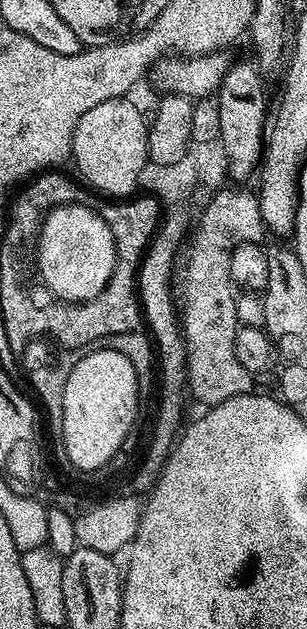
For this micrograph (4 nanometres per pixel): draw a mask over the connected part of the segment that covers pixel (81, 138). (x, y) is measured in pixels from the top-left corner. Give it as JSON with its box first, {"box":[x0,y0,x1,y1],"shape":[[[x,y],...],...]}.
{"box":[71,98,150,198],"shape":[[[128,98],[107,100],[102,106],[94,106],[94,110],[86,110],[72,135],[71,159],[76,160],[77,170],[84,175],[83,183],[108,198],[131,197],[140,184],[144,164],[149,163],[150,124],[139,106],[130,101]]]}

